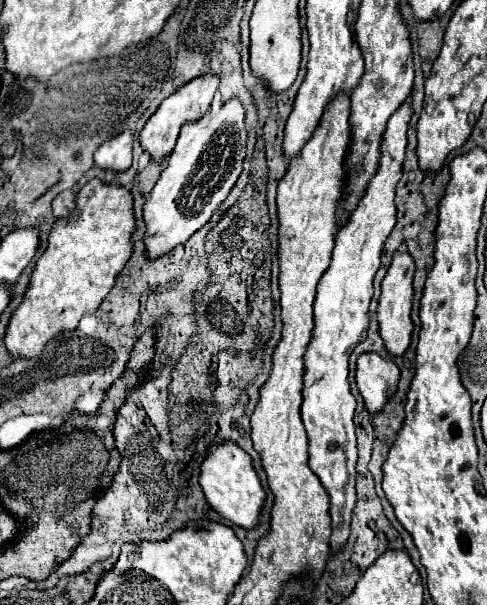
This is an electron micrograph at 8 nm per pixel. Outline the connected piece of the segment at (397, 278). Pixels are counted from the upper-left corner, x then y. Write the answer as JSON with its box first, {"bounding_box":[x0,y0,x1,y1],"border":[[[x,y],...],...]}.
{"bounding_box":[378,252,414,356],"border":[[[396,252],[394,260],[388,268],[386,278],[382,280],[382,294],[378,300],[378,324],[380,324],[380,336],[384,340],[386,352],[390,356],[402,356],[410,342],[412,342],[412,318],[410,318],[410,310],[412,310],[412,276],[414,276],[414,260],[410,260],[408,252]]]}

